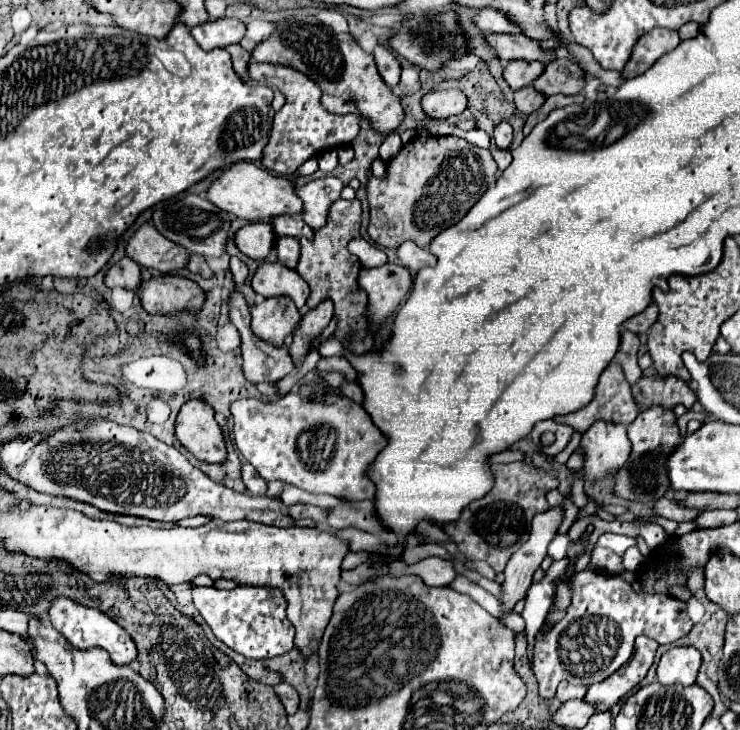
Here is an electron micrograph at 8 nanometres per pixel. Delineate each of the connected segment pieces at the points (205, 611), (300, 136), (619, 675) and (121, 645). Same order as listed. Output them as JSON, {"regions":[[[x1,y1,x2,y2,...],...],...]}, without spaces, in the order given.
{"regions":[[[212,586,192,588,194,606,204,616,216,638,246,658,262,660,286,654,294,648,292,622,286,618,286,602,280,590,272,588,234,588,218,590]],[[250,62,248,64,248,74,252,80,268,86,276,86,284,96,286,104,282,110,276,112,274,124,272,124,272,136,268,146,264,148,262,156,262,166,266,170,278,172,278,174,288,174,292,176,296,168,306,162,310,156,320,154,328,148,340,146,342,142,352,142,354,136,360,130,360,116,358,114,330,114,320,106,320,90,318,86,298,70,292,70,288,66,278,66,278,64,258,64]],[[644,636,636,638,632,658,616,674,608,676,608,680,592,684,584,696,584,702,590,702,596,708,602,706,610,710,620,698,624,698,630,690,634,690,642,682,642,678,646,676,646,672,654,662,656,650,658,644,654,640]],[[56,598,50,606,50,620,52,620,52,626,76,648,80,650,86,650,86,648,94,648,94,646,100,646,104,648,108,654,110,654,110,660,118,666,134,666,134,662,138,660,138,648,132,640,132,636,122,628,118,626,112,618,108,618,104,612,100,610,94,610,94,608,88,608,88,606,82,606,82,604,76,604,68,598]]]}

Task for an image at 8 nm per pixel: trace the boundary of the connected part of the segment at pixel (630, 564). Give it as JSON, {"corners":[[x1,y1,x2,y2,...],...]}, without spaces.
{"corners":[[636,546,630,547,622,556,624,568,636,572,645,564,645,559]]}

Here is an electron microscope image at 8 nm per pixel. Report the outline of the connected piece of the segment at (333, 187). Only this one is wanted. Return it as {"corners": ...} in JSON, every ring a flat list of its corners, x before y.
{"corners":[[326,176,314,182,308,182,302,188,296,188,304,202,304,222,314,230,320,230,328,224,328,212,332,202,336,202,342,194,342,180,336,176]]}

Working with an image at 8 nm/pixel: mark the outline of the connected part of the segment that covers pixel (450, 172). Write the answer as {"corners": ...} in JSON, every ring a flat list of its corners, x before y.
{"corners":[[432,136,432,138,412,138,396,158,388,164,386,180,376,180,370,176,368,184,368,202,370,202,370,238,384,248,398,248,402,242,412,240,418,246,426,248,430,242,446,228,458,224,464,214,482,198,482,194,494,186,498,166,490,150,468,144,456,136]]}

